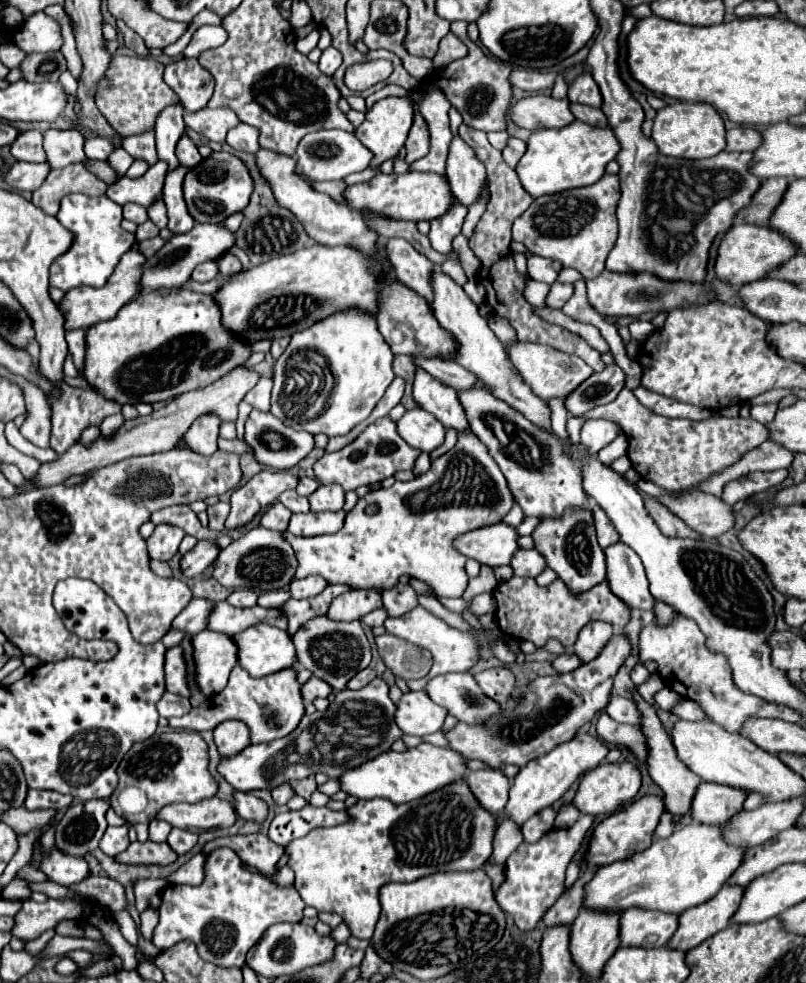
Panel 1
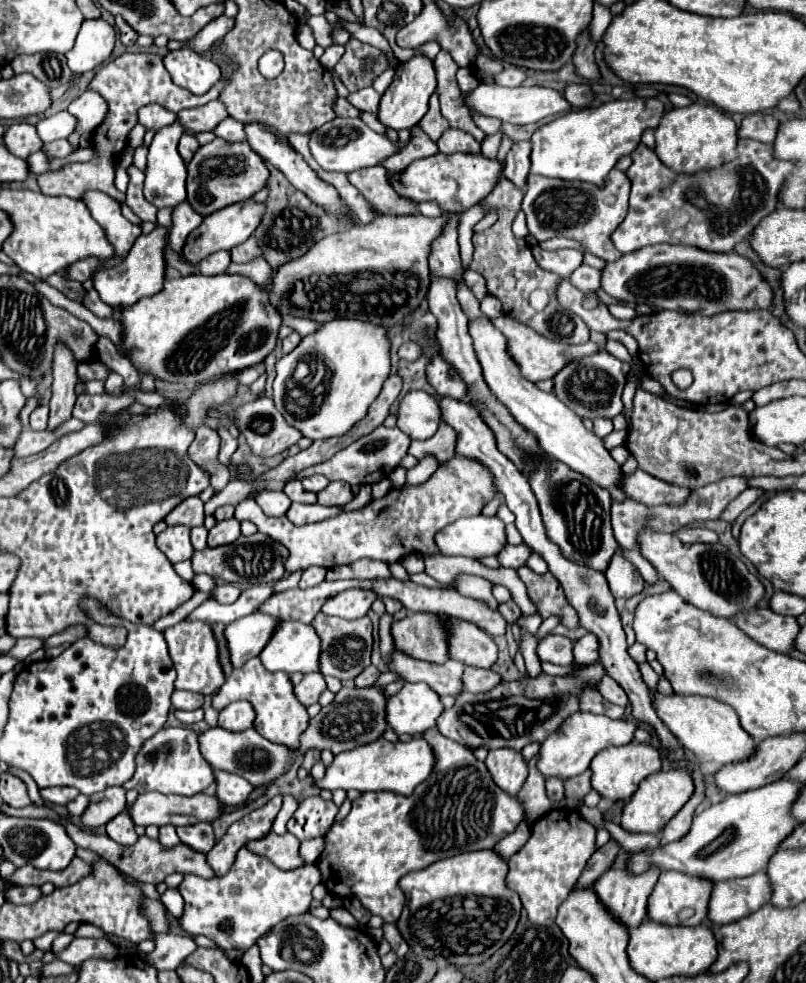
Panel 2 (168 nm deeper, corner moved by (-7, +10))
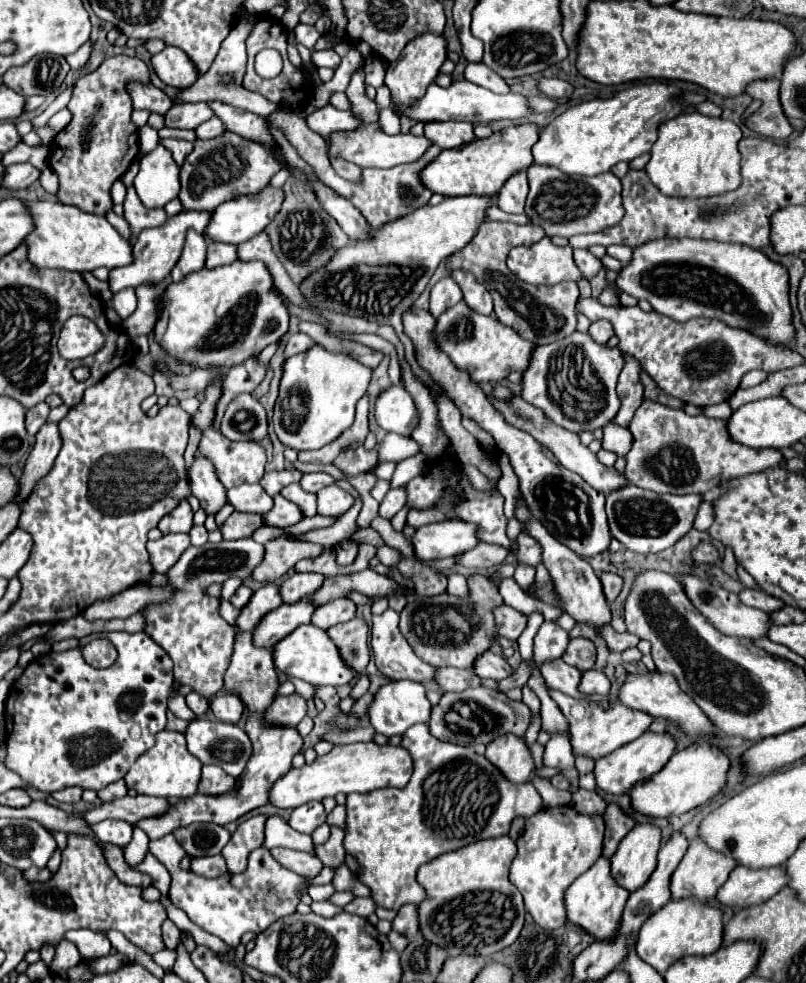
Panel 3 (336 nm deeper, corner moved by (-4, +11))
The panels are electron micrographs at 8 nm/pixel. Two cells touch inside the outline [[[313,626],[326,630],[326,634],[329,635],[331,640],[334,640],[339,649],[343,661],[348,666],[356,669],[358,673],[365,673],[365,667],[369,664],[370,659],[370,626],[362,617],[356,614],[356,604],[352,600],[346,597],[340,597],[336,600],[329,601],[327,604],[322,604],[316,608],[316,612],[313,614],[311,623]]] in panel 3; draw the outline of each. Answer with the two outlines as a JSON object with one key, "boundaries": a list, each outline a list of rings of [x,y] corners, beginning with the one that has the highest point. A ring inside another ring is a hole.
{"boundaries":[[[[340,597],[318,606],[310,624],[321,630],[329,630],[332,626],[349,622],[355,617],[357,617],[356,604],[351,599]]],[[[357,616],[349,622],[337,624],[326,630],[331,640],[334,640],[339,649],[343,661],[348,666],[356,669],[358,673],[365,673],[365,667],[369,664],[370,659],[370,626],[362,617]]]]}

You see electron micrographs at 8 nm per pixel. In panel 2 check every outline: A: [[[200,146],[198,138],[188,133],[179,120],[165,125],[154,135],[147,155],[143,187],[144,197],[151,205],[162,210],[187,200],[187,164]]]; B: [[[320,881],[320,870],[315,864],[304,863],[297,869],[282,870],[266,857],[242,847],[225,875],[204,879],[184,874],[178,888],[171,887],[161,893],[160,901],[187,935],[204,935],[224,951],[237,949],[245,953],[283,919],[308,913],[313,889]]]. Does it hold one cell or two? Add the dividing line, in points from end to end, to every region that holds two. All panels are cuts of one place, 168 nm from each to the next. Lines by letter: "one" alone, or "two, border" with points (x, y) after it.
A: two, border (185, 130), (179, 138), (177, 151), (187, 163)
B: two, border (177, 888), (183, 898), (183, 907), (181, 913), (174, 919)

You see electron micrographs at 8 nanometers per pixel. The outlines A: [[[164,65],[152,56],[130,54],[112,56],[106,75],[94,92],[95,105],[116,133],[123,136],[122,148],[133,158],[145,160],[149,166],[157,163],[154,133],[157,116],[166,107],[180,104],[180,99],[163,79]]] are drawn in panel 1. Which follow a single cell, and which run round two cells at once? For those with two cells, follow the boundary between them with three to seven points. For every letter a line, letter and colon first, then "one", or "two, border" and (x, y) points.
A: two, border (153, 129), (148, 128), (123, 137)

